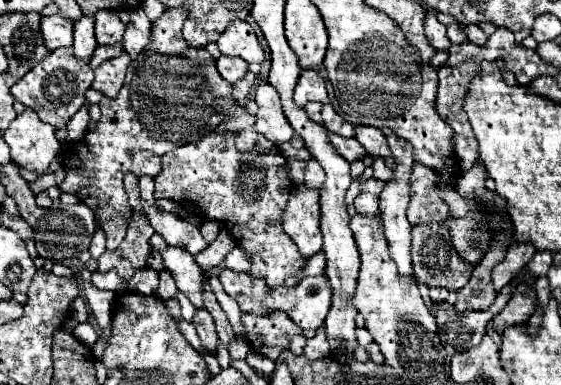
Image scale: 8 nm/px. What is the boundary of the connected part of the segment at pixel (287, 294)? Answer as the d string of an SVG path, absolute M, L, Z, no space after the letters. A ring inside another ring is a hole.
M223 269L221 275L221 285L227 295L231 295L243 313L253 313L253 315L265 315L271 311L285 311L289 319L299 325L301 329L319 329L327 317L327 311L331 307L331 295L329 295L329 281L321 277L305 277L297 287L277 287L269 289L263 279L253 279L247 273L235 273L229 269Z

